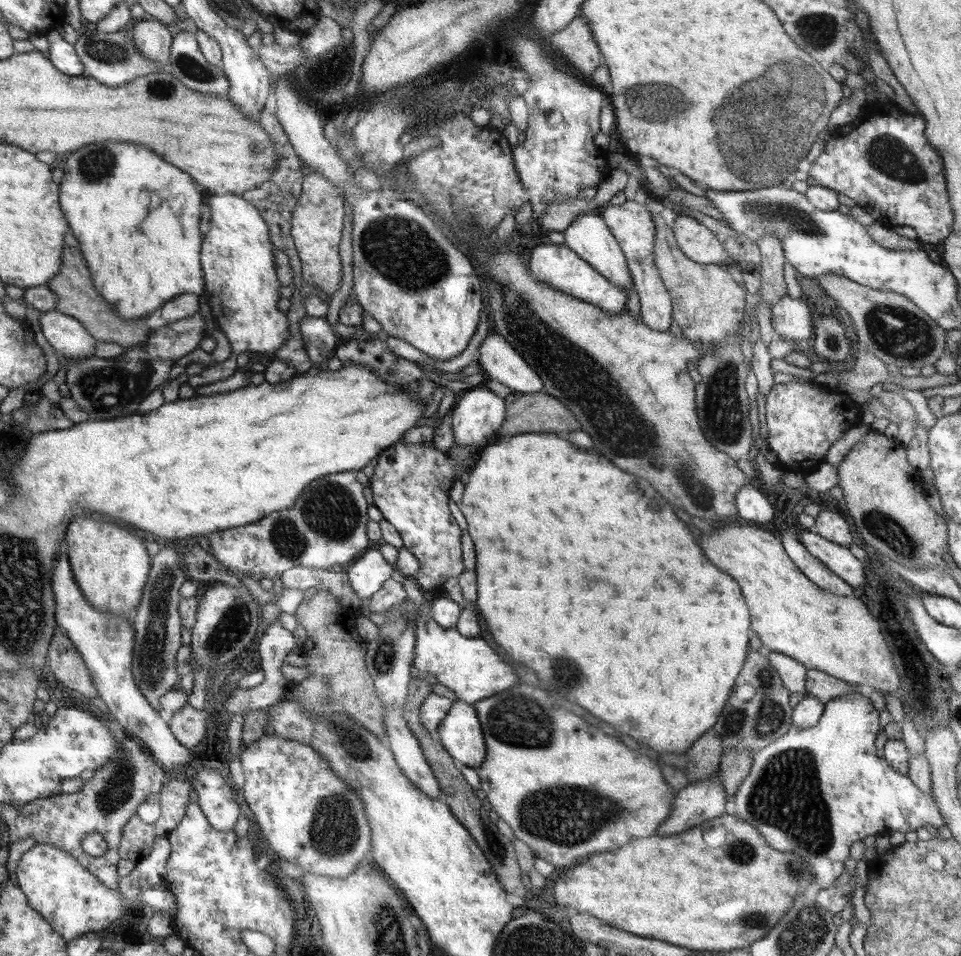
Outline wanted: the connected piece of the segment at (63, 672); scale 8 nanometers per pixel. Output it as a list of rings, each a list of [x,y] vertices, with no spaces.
[[[63,630],[53,636],[46,669],[54,673],[54,678],[64,687],[80,692],[86,698],[98,698],[97,688],[84,658]]]

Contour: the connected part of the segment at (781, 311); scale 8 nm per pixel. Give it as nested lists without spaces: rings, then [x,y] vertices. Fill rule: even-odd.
[[[788,294],[784,295],[776,304],[771,306],[771,323],[776,330],[777,338],[784,342],[795,342],[804,345],[813,336],[812,316],[810,306],[801,298],[791,298]]]

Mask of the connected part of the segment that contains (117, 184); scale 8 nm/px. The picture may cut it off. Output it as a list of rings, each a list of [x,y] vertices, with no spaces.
[[[104,142],[104,144],[88,144],[86,148],[80,148],[78,152],[72,152],[66,160],[66,174],[62,178],[61,210],[66,220],[70,220],[70,234],[74,235],[80,244],[81,254],[85,257],[89,269],[92,270],[93,283],[97,291],[105,297],[110,305],[114,306],[122,319],[142,319],[158,312],[159,308],[178,295],[194,293],[201,295],[204,292],[204,272],[200,268],[200,244],[202,244],[202,232],[200,232],[200,206],[204,202],[202,190],[198,190],[198,184],[192,182],[189,173],[183,169],[164,162],[162,157],[154,154],[153,149],[138,146],[138,144],[126,144],[126,142]]]

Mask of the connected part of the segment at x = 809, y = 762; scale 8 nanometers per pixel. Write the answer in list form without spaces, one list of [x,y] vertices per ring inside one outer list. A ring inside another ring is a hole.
[[[854,686],[853,690],[855,690],[854,695],[841,696],[837,700],[828,702],[825,705],[825,715],[821,717],[818,724],[810,728],[800,728],[792,725],[790,730],[786,731],[781,738],[778,738],[775,742],[768,744],[764,749],[753,754],[752,768],[748,776],[740,783],[738,791],[736,791],[736,794],[732,798],[736,807],[736,817],[748,821],[750,825],[757,826],[765,836],[765,840],[774,848],[780,850],[780,852],[790,851],[792,854],[796,854],[796,856],[802,856],[802,860],[806,864],[810,864],[810,869],[814,872],[814,886],[818,886],[820,889],[832,886],[836,882],[836,879],[845,872],[845,862],[850,857],[850,845],[854,844],[854,842],[858,842],[858,840],[863,841],[866,836],[874,836],[876,834],[889,835],[892,830],[906,833],[926,827],[933,831],[945,826],[945,818],[942,817],[941,810],[935,804],[933,795],[928,795],[928,793],[919,789],[907,774],[900,774],[900,772],[888,766],[889,761],[885,758],[880,758],[876,754],[878,750],[874,746],[876,744],[874,740],[876,740],[876,734],[880,732],[878,710],[870,704],[870,700],[866,698],[866,693],[860,692],[860,689]]]

